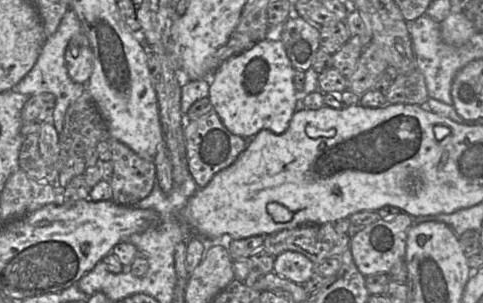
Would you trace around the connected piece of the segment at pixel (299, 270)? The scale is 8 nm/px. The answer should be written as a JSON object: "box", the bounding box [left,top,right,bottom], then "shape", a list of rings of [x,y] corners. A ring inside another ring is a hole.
{"box":[274,251,314,285],"shape":[[[285,251],[274,258],[274,272],[280,277],[304,285],[314,271],[314,264],[295,251]]]}

